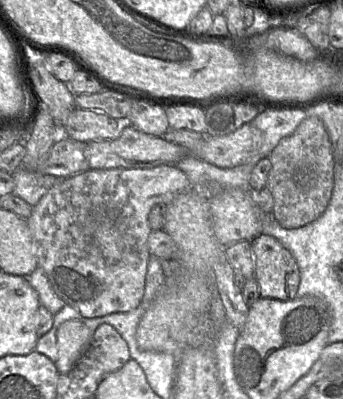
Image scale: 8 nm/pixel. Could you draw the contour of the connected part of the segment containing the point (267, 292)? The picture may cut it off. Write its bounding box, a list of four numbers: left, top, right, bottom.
[251,234,300,300]

